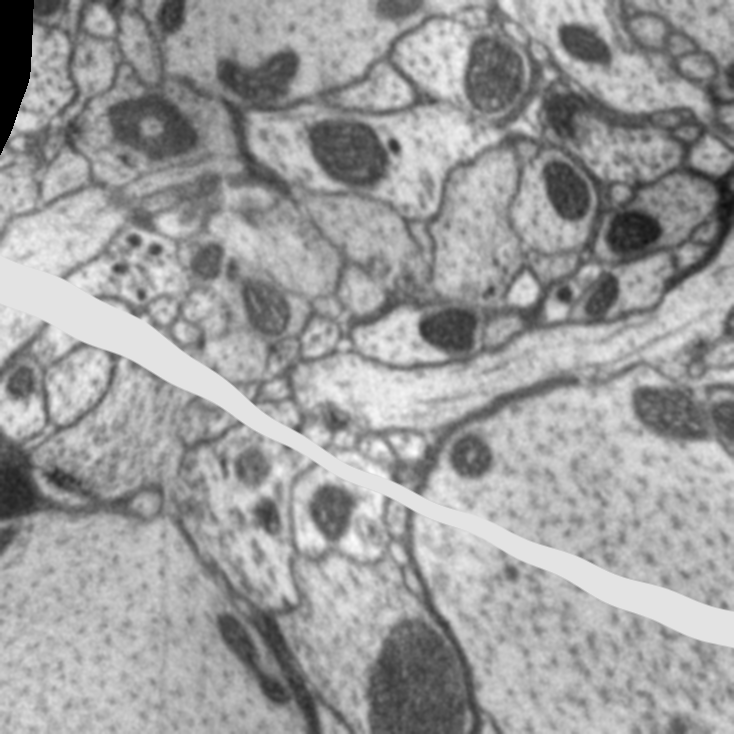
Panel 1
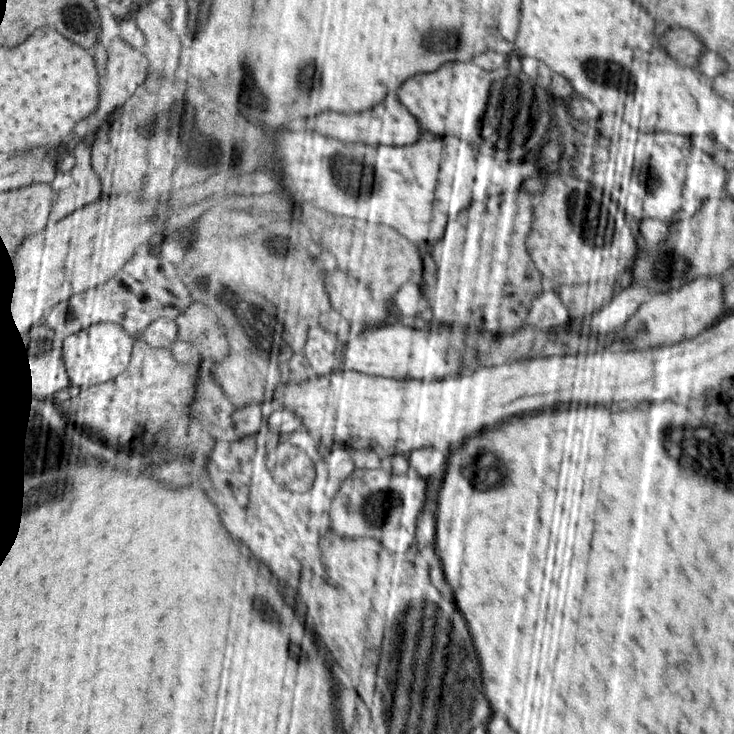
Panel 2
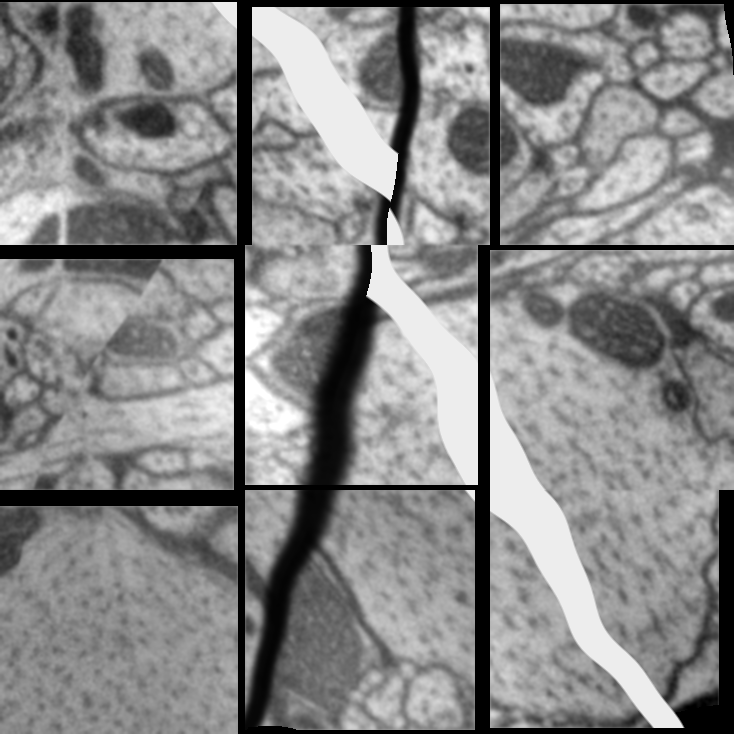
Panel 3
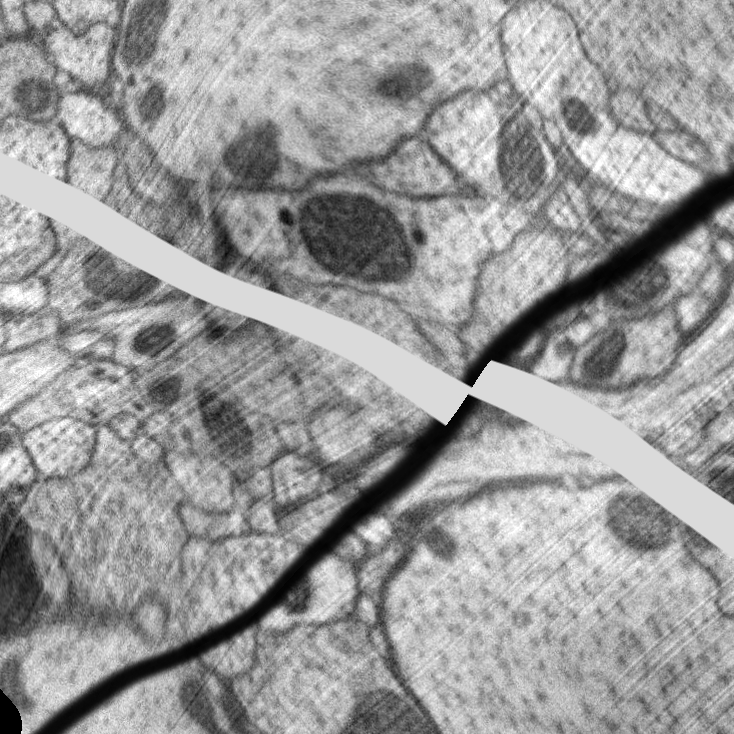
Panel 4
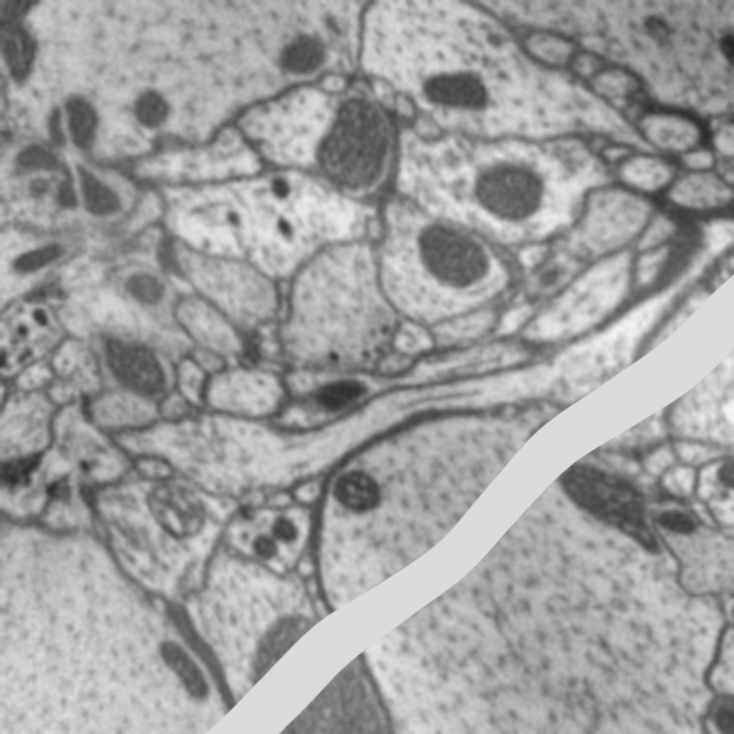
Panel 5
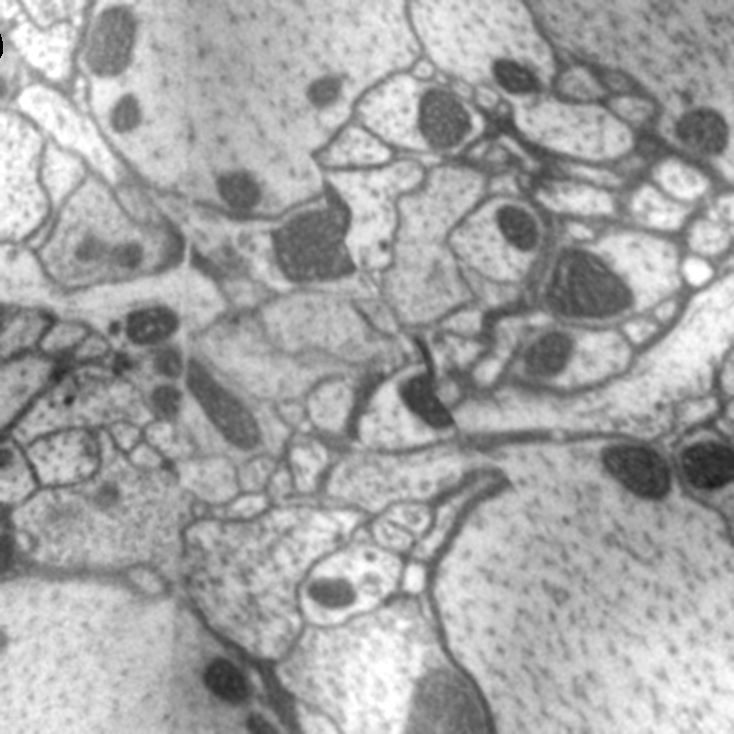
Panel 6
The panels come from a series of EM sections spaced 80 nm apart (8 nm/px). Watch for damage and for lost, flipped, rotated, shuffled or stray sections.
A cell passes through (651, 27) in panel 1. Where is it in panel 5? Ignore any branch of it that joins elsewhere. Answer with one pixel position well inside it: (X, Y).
(559, 50)

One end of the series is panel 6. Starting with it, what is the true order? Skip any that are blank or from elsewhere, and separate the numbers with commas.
6, 4, 1, 2, 5, 3

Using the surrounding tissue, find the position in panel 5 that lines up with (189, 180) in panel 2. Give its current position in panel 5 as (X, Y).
(50, 228)

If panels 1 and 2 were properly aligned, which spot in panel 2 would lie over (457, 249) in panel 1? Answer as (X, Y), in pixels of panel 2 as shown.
(465, 274)

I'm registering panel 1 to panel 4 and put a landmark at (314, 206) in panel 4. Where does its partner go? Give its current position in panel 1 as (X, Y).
(316, 130)

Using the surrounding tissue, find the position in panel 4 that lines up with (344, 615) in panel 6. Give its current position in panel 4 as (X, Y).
(286, 624)

